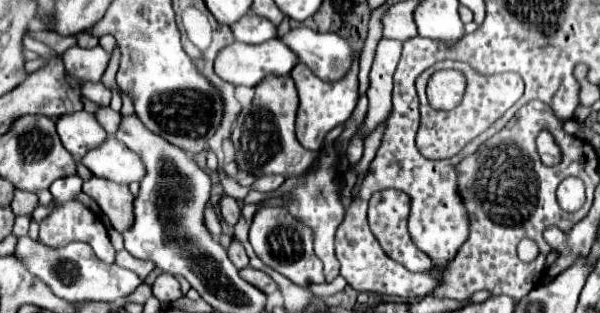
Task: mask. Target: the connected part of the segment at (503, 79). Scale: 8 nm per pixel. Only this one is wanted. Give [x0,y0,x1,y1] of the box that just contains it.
[415,61,524,159]

